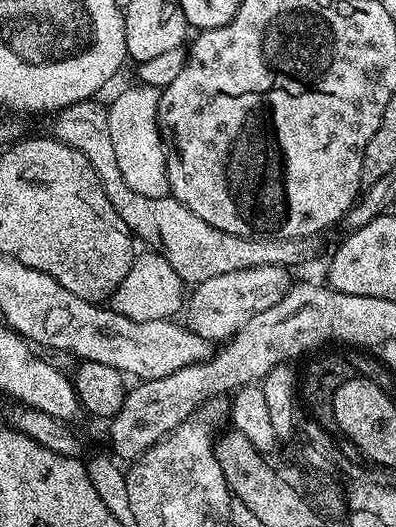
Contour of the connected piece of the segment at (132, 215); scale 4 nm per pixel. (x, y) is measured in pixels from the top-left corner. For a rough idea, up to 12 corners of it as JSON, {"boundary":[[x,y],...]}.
{"boundary":[[106,103],[50,117],[93,166],[132,237],[185,284],[253,266],[303,264],[310,239],[225,234],[122,177]]}

